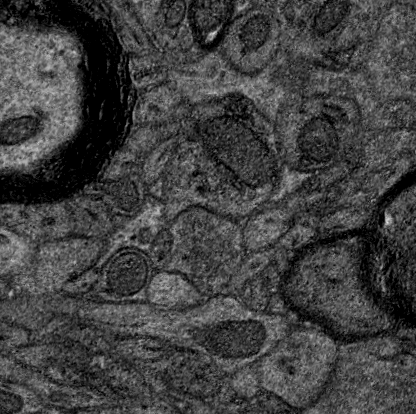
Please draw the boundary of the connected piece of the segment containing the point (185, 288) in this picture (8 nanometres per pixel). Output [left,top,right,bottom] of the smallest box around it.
[146,270,206,308]

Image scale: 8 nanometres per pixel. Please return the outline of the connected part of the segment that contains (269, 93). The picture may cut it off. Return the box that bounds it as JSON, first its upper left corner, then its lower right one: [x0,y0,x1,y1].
[165,49,379,124]

